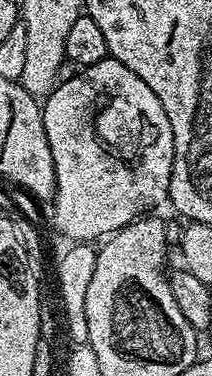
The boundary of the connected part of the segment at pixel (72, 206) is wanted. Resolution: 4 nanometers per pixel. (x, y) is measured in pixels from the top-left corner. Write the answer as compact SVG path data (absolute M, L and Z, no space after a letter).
M110 57L73 74L77 75L71 76L70 79L62 78L43 103L43 129L47 129L47 145L51 145L53 162L53 219L69 241L101 241L114 231L123 229L128 223L133 223L146 213L152 212L149 211L152 207L159 206L161 202L164 204L168 200L173 168L173 130L171 121L167 121L167 113L163 113L163 105L159 105L159 97L155 97L155 93L151 93L151 88L139 81L139 77L135 77L135 73L131 73L131 69L127 69L127 65L123 65L118 59Z

